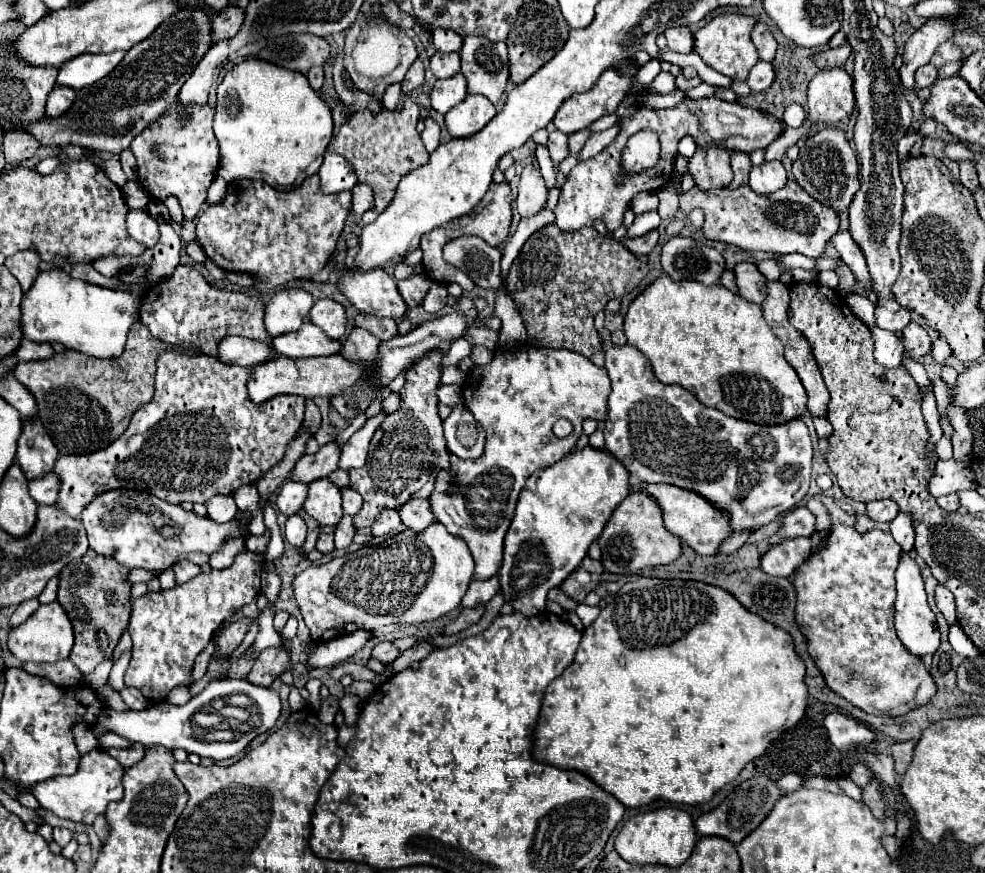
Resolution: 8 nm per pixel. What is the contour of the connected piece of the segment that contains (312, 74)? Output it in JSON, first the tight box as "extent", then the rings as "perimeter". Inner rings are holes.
{"extent":[307,66,325,94],"perimeter":[[[313,66],[307,73],[307,78],[311,88],[317,93],[320,94],[321,88],[325,81],[325,74],[323,67]]]}

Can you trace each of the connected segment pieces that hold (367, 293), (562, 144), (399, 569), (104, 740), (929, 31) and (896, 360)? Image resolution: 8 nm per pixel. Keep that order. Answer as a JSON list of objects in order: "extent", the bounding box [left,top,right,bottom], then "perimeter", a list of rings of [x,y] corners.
[{"extent":[337,267,405,321],"perimeter":[[[375,267],[373,271],[357,271],[357,269],[349,269],[345,271],[339,279],[337,279],[337,287],[339,291],[349,299],[351,305],[355,305],[361,313],[365,315],[375,315],[375,317],[391,317],[401,321],[405,315],[405,301],[401,299],[395,279],[381,267]]]},{"extent":[547,131,569,167],"perimeter":[[[553,131],[549,135],[549,141],[547,141],[547,149],[549,149],[549,155],[551,155],[551,161],[555,163],[555,167],[569,155],[569,149],[567,149],[567,135],[563,135],[561,131]]]},{"extent":[293,523,475,643],"perimeter":[[[433,523],[421,533],[407,529],[379,545],[367,545],[355,553],[335,557],[325,565],[307,567],[301,575],[295,577],[293,589],[305,625],[309,627],[311,639],[315,643],[325,643],[349,635],[357,631],[357,627],[373,631],[385,625],[423,623],[453,611],[455,607],[461,605],[461,599],[473,579],[473,567],[475,563],[469,553],[469,547],[459,537],[447,533],[441,523]]]},{"extent":[99,733,133,749],"perimeter":[[[111,733],[101,735],[101,737],[99,737],[99,743],[101,743],[101,747],[105,747],[105,749],[109,749],[109,747],[129,749],[129,747],[133,747],[133,745],[131,745],[127,739],[121,739],[121,735],[111,735]]]},{"extent":[899,19,953,91],"perimeter":[[[929,19],[917,29],[903,47],[903,65],[899,69],[899,79],[905,91],[915,89],[915,71],[927,65],[937,45],[953,35],[953,21],[949,19]]]},{"extent":[871,327,903,367],"perimeter":[[[879,327],[871,329],[873,341],[875,341],[875,353],[879,349],[879,363],[885,367],[897,367],[901,365],[901,355],[903,355],[903,343],[899,341],[897,333],[883,331]]]}]

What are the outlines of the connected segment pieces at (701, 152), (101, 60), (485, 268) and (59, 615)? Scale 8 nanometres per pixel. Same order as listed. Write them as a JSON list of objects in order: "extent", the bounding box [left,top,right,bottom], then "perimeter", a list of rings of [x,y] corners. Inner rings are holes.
[{"extent":[687,147,733,191],"perimeter":[[[701,147],[689,159],[687,173],[693,177],[695,187],[701,191],[713,191],[715,187],[725,187],[733,181],[733,171],[729,163],[731,153],[721,147]]]},{"extent":[57,51,125,89],"perimeter":[[[125,51],[79,55],[77,59],[71,59],[69,63],[65,63],[65,67],[59,67],[57,85],[71,87],[71,89],[83,89],[87,85],[93,85],[95,81],[111,73],[123,55]]]},{"extent":[443,237,501,289],"perimeter":[[[459,237],[449,241],[443,249],[443,259],[459,271],[465,271],[481,289],[501,287],[501,253],[481,237]]]},{"extent":[9,601,73,663],"perimeter":[[[59,601],[41,605],[23,625],[9,631],[9,651],[21,661],[35,661],[35,663],[55,663],[67,659],[73,647],[73,625],[59,605]]]}]

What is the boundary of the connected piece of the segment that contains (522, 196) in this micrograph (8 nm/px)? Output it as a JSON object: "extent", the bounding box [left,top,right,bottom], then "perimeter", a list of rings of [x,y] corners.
{"extent":[515,165,547,217],"perimeter":[[[527,165],[521,173],[519,193],[517,193],[515,203],[517,203],[517,211],[521,217],[533,217],[547,203],[545,181],[543,181],[541,173],[531,165]]]}

